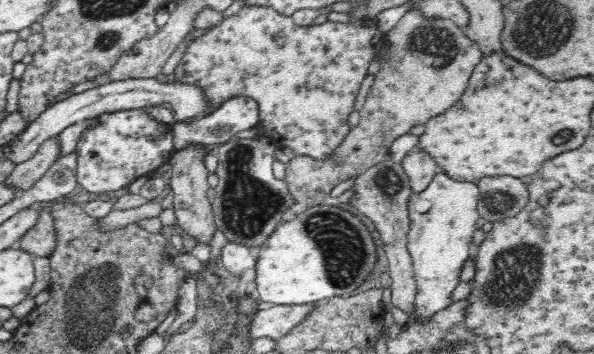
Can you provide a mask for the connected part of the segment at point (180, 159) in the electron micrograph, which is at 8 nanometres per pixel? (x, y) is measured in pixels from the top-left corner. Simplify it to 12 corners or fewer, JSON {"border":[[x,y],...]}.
{"border":[[193,143],[169,160],[176,224],[199,245],[218,230],[209,172]]}

